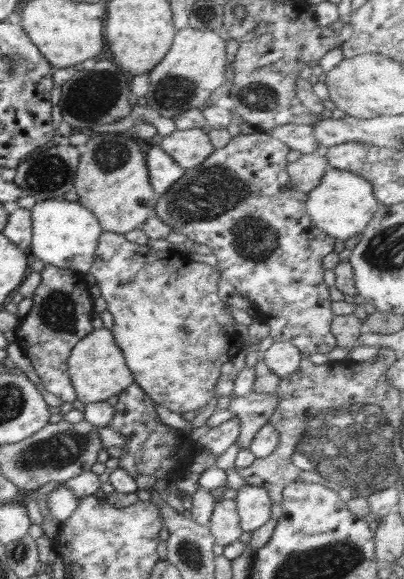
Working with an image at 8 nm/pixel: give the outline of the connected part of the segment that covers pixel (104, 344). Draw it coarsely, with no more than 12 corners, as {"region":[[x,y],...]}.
{"region":[[106,328],[71,351],[77,400],[101,403],[134,382]]}

